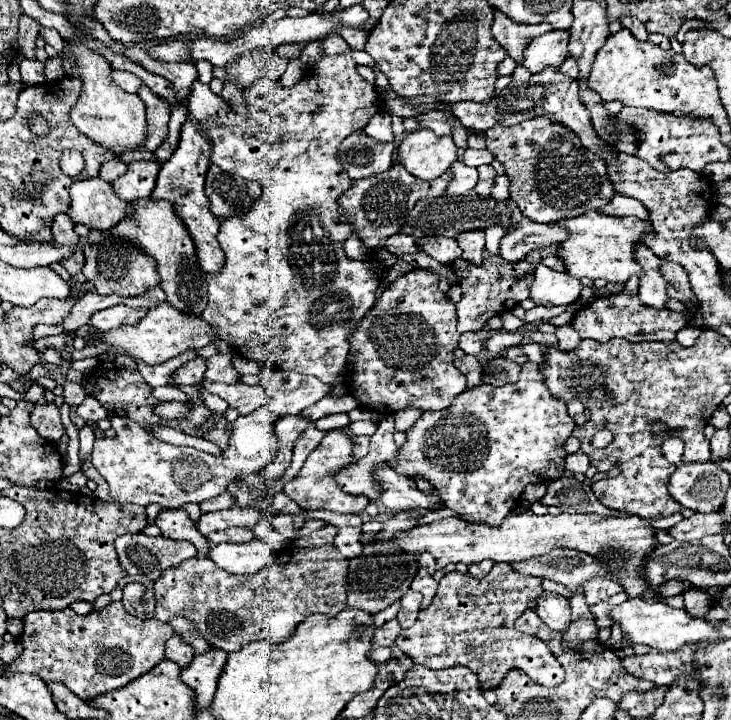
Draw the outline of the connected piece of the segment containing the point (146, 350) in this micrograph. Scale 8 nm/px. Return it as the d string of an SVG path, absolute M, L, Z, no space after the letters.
M162 302L156 308L150 308L150 312L136 326L120 326L102 334L102 342L112 346L106 352L112 360L118 356L130 356L134 360L142 360L152 366L162 364L170 358L176 358L188 348L208 346L214 338L216 338L216 332L202 318L184 316L182 312L176 312L176 308L172 308L168 302Z

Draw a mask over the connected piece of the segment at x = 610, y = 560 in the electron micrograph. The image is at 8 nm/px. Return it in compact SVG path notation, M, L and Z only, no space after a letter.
M532 510L512 512L504 518L500 526L488 526L484 522L466 522L460 518L446 518L426 526L416 526L408 532L400 532L396 538L378 542L372 540L364 546L362 554L350 558L348 562L348 598L350 608L376 614L396 600L400 600L412 582L412 574L418 572L416 558L430 552L436 558L438 568L448 564L476 564L482 560L492 562L520 562L534 556L542 556L554 548L572 548L604 560L612 572L620 576L620 584L628 596L642 596L648 590L640 568L644 566L644 556L654 548L654 530L646 520L620 514L620 516L584 516L584 514L558 514L558 516L536 516Z

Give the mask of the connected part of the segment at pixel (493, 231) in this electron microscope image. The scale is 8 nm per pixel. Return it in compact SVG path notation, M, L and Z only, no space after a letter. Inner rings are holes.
M492 224L486 230L486 250L490 254L498 254L498 244L500 244L502 236L504 236L504 226L502 224Z

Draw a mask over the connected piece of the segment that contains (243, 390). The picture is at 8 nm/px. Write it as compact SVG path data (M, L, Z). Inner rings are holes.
M202 380L198 384L198 388L208 394L216 394L216 396L224 398L230 408L236 408L240 412L240 416L248 416L256 408L260 408L268 402L268 394L264 392L262 386L246 386L242 382L224 384L224 382Z

